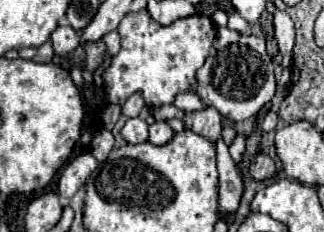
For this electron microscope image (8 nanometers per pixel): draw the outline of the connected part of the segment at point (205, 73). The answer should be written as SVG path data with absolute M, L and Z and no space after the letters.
M218 28L216 42L206 58L206 64L198 70L196 94L210 108L216 108L220 116L232 122L244 122L252 118L266 102L272 100L276 92L272 58L266 52L262 38L250 34L242 36L228 28Z

